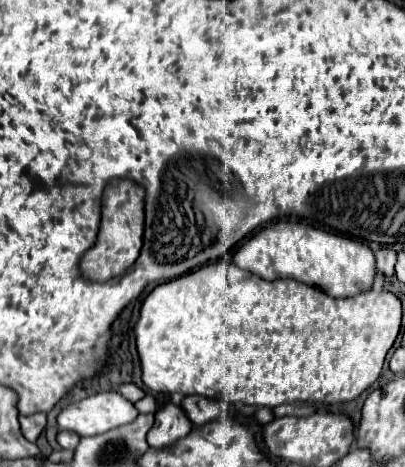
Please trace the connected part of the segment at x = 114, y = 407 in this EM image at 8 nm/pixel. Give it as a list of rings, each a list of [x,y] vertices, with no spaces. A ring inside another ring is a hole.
[[[117,391],[95,393],[79,403],[67,405],[57,417],[59,429],[77,433],[79,437],[99,435],[115,427],[135,421],[139,411]]]

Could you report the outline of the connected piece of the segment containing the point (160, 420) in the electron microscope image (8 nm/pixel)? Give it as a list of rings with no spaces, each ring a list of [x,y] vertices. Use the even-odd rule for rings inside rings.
[[[167,403],[155,413],[155,423],[147,433],[147,443],[151,447],[163,449],[181,439],[183,435],[187,435],[189,431],[191,431],[191,421],[187,419],[183,407]]]

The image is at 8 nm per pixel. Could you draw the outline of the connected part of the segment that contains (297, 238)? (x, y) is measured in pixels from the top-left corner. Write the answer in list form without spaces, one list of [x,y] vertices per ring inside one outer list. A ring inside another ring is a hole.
[[[271,223],[253,235],[233,257],[235,265],[251,271],[267,281],[291,277],[313,287],[319,287],[331,297],[349,297],[367,291],[375,277],[375,255],[369,245],[349,239],[339,233],[323,231],[305,223]]]

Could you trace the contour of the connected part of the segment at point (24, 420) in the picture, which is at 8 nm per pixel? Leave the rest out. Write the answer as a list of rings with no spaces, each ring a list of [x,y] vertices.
[[[36,413],[29,416],[19,416],[18,420],[23,437],[35,441],[41,435],[47,424],[47,414]]]

